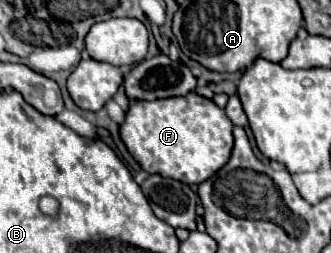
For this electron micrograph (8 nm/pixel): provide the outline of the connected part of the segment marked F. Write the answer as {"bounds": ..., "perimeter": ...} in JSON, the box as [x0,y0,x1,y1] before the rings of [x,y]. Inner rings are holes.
{"bounds":[119,91,233,185],"perimeter":[[[191,91],[183,97],[131,101],[119,133],[133,159],[147,173],[159,173],[161,177],[183,181],[187,185],[199,185],[227,163],[233,147],[231,127],[233,125],[223,109],[211,99]]]}

